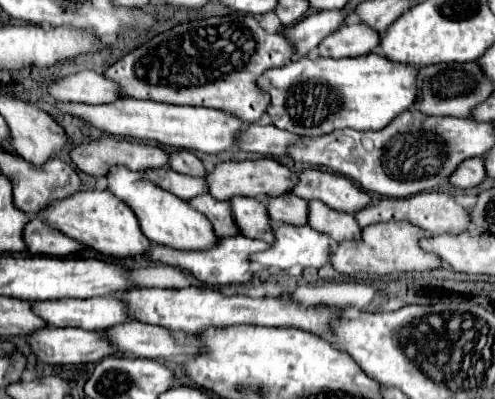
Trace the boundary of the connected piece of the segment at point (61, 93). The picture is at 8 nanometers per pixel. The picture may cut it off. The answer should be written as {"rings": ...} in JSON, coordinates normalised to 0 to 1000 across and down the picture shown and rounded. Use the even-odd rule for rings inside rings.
{"rings":[[[158,178],[109,203],[97,218],[97,233],[113,253],[154,253],[178,263],[222,258],[238,243],[238,218],[230,203],[214,203],[214,193],[190,178]]]}

